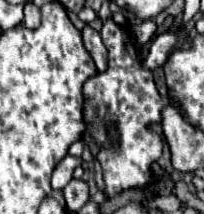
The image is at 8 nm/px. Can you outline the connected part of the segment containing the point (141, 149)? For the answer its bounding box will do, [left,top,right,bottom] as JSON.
[82,17,170,197]

